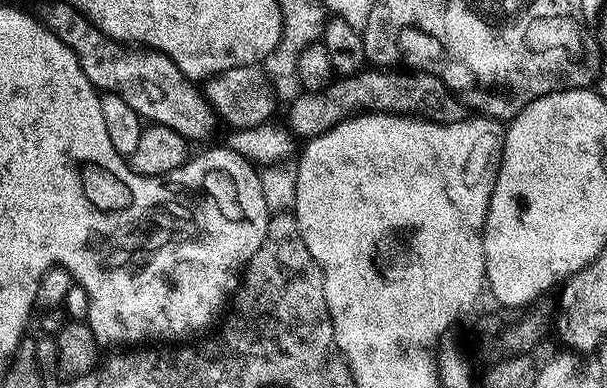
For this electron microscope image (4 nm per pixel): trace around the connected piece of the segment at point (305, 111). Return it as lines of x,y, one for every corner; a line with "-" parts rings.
361,70
352,76
340,76
333,79
330,87
322,89
321,92
301,91
299,98
291,101
287,108
288,122
286,124
291,135
296,138
297,136
304,136
303,138
321,136
334,126
338,126
343,120
349,120
352,116
363,116
369,112
386,112
389,116
414,116
435,124
458,122
466,116
465,105
453,96
451,90
442,81
428,72
415,70

